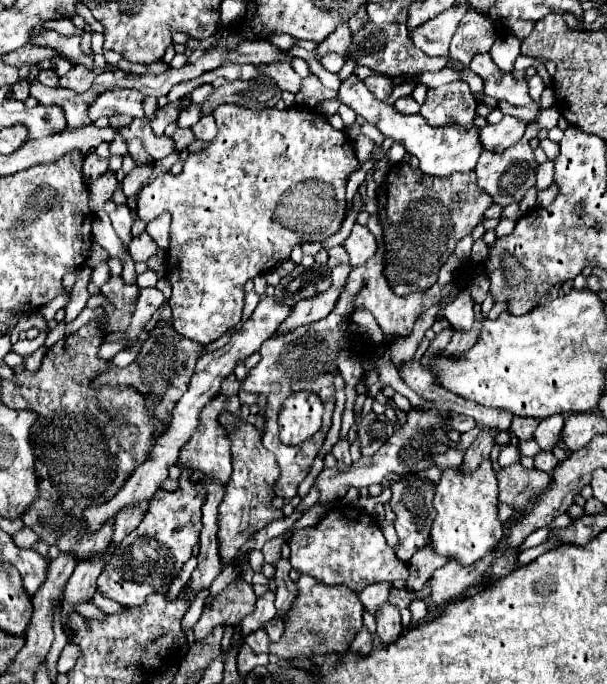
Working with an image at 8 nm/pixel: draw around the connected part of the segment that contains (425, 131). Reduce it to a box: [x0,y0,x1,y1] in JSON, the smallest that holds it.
[335,74,481,176]

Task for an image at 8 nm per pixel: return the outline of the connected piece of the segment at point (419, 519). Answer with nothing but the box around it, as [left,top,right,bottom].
[389,476,435,562]

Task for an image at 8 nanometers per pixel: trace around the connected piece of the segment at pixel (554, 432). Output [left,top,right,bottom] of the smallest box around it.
[535,416,563,450]

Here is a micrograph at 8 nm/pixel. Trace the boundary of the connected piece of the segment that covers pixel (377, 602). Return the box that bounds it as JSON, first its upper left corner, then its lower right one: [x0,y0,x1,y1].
[357,582,391,614]

